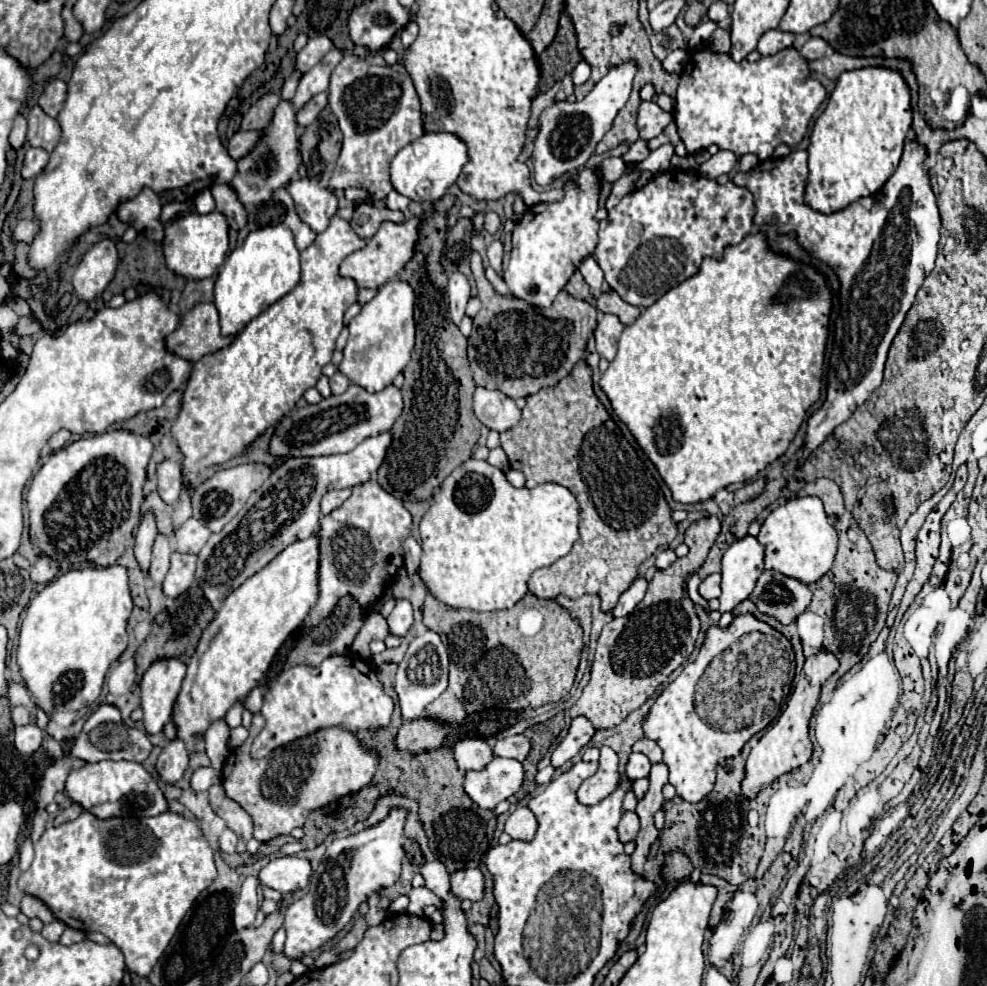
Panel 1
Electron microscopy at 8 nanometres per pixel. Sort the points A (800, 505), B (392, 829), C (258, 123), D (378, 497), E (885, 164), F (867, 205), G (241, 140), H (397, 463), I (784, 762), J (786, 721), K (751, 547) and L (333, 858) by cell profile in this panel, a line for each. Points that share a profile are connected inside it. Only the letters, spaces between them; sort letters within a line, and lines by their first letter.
A
B L
C
D
E
F
G
H
I J
K

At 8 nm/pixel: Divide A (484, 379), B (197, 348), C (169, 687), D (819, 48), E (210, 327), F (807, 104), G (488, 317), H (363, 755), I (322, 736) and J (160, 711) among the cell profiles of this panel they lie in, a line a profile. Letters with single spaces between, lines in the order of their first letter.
A G
B E
C J
D
F
H I

